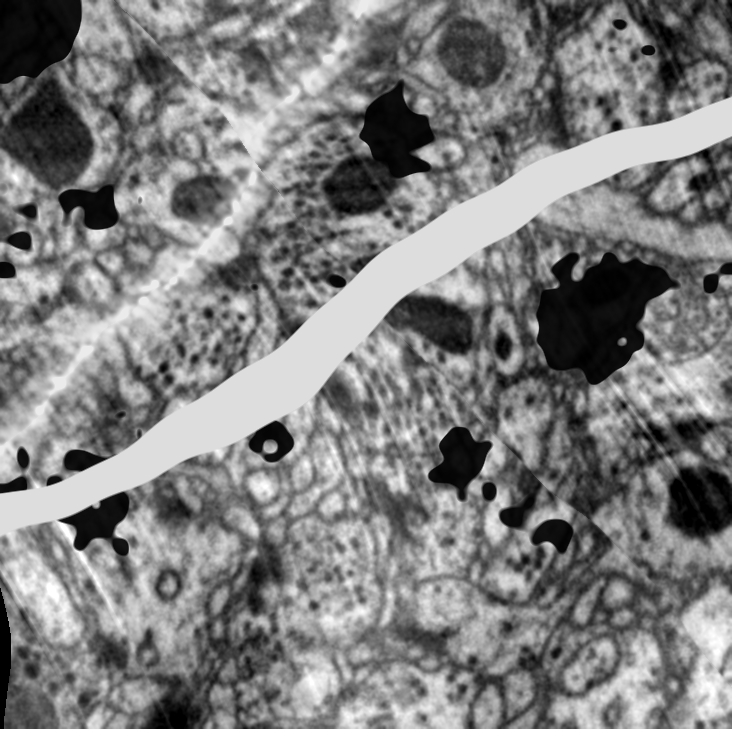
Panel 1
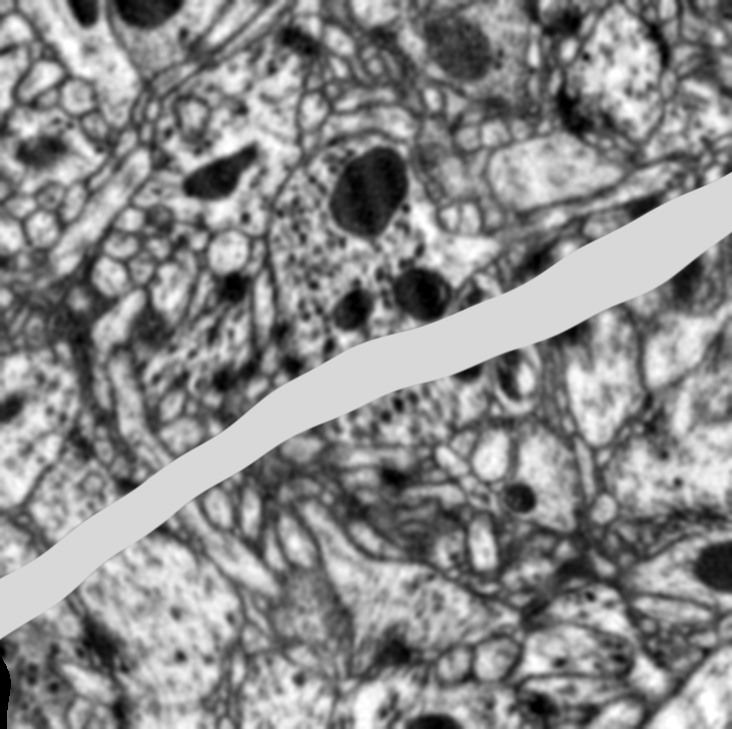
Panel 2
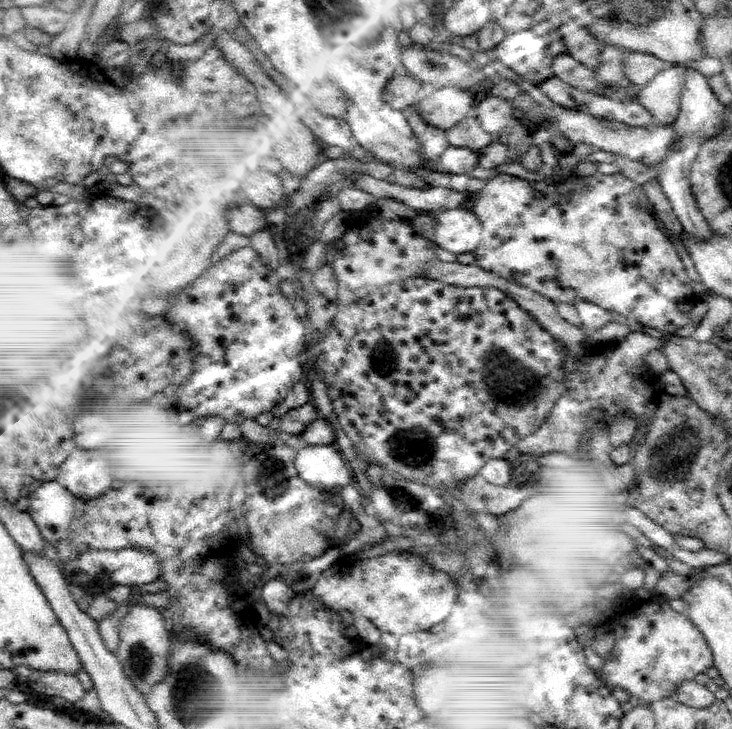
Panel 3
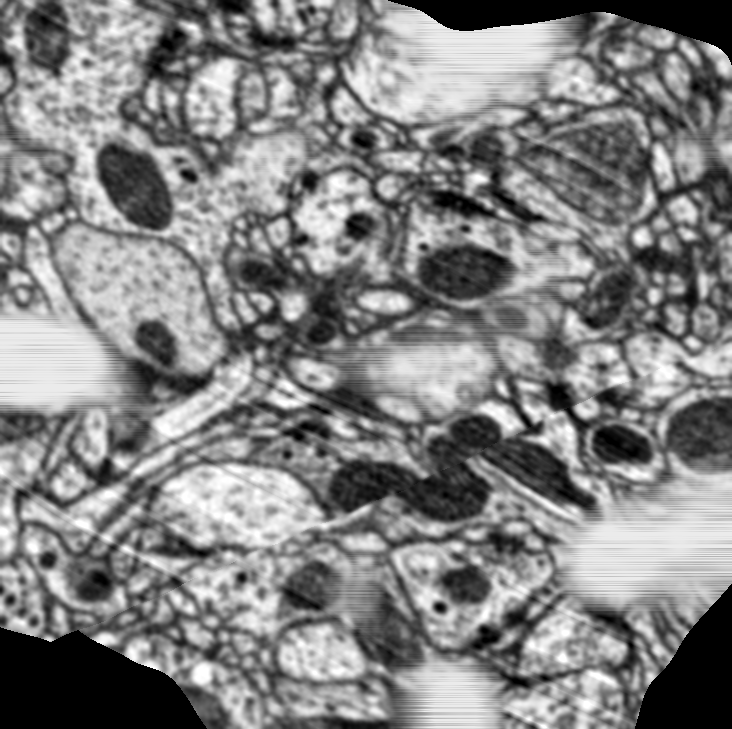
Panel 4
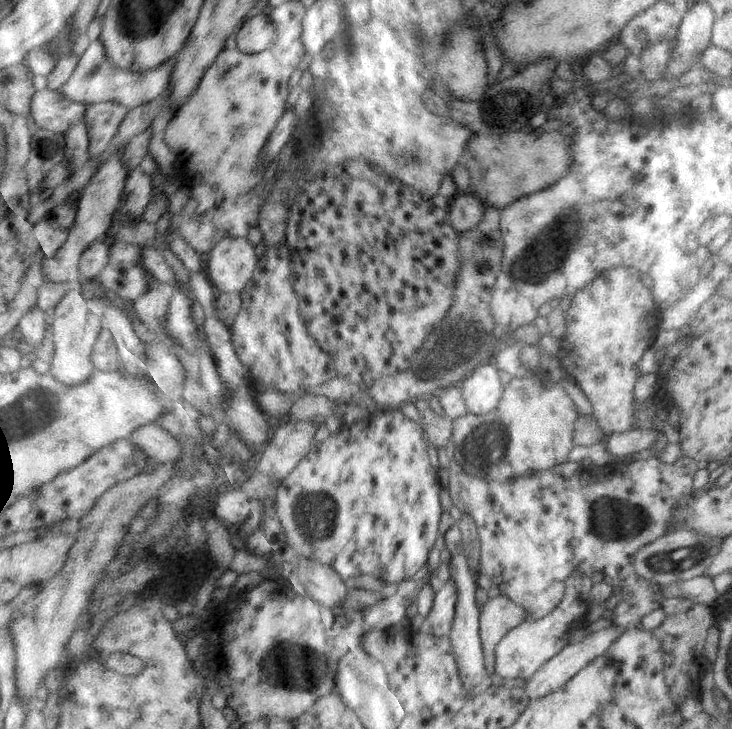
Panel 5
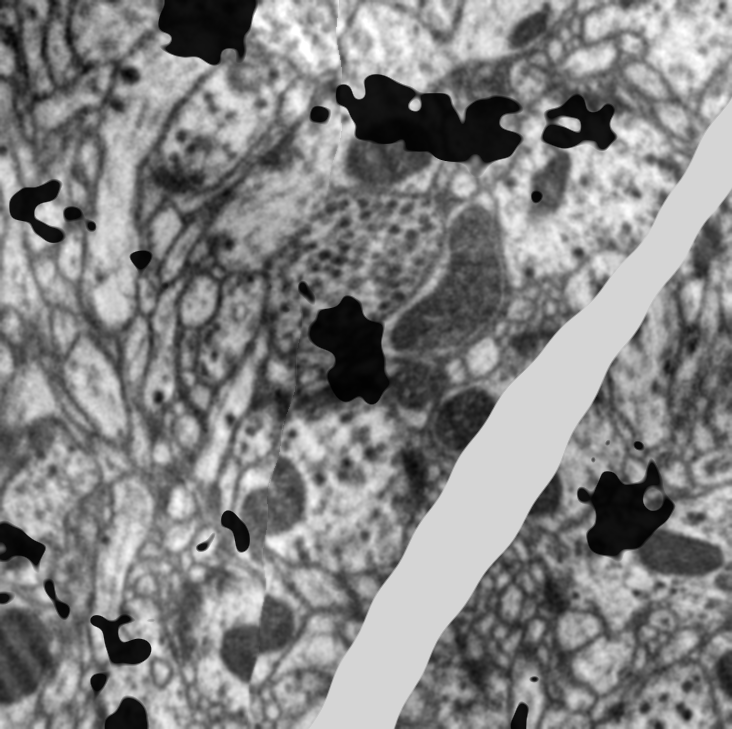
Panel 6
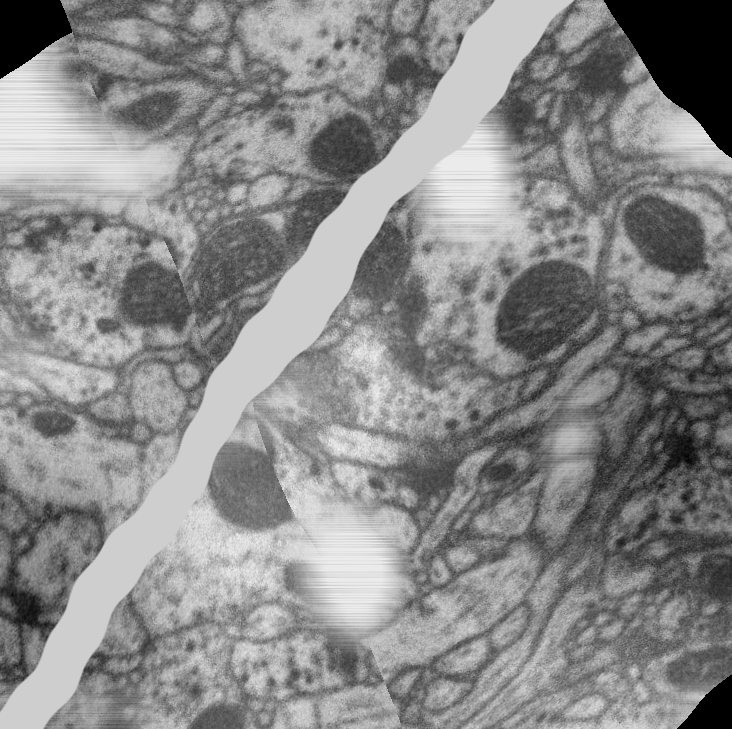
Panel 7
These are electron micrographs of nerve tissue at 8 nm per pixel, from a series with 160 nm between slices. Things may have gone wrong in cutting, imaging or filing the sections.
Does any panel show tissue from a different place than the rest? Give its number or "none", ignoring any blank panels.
4

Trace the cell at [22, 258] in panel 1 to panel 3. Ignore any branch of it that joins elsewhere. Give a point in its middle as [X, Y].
[529, 58]

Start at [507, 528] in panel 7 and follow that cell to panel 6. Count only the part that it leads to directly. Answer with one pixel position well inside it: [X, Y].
[164, 381]

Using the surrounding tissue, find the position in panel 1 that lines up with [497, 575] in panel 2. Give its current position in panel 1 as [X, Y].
[519, 585]

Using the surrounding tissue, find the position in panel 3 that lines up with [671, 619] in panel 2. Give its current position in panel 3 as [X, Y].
[132, 610]

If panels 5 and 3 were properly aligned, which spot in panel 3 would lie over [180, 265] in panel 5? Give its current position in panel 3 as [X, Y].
[466, 192]

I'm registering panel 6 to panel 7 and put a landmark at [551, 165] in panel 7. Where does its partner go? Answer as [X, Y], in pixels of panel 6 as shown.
[371, 583]

